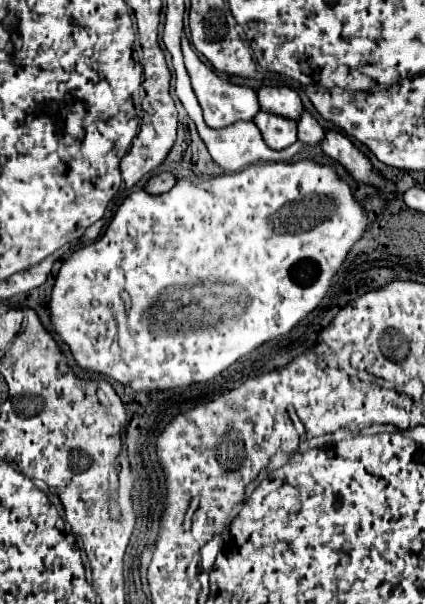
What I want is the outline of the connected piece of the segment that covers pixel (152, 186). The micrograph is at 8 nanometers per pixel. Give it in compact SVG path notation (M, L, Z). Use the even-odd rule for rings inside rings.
M161 171L161 173L153 175L153 177L147 181L145 191L147 191L147 193L153 193L153 195L157 195L157 193L165 193L165 191L169 191L175 183L177 183L177 179L175 179L173 173L169 173L169 171Z

